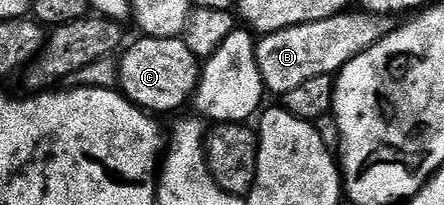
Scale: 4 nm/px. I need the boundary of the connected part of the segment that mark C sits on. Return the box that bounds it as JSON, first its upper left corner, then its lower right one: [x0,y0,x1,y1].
[116,37,200,113]

